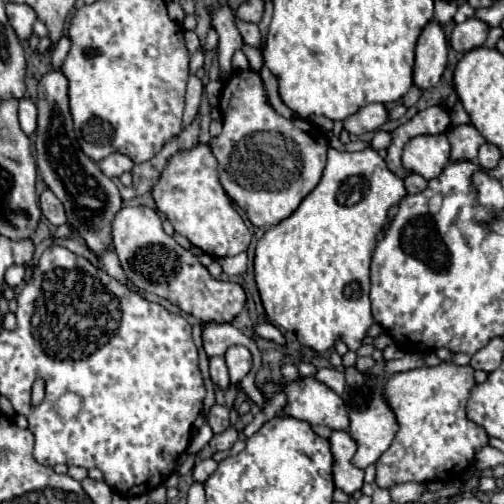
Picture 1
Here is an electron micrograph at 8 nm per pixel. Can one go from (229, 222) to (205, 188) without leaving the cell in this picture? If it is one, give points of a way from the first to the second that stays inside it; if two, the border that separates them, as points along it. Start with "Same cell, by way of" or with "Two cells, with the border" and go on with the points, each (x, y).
Same cell, by way of (224, 211)

